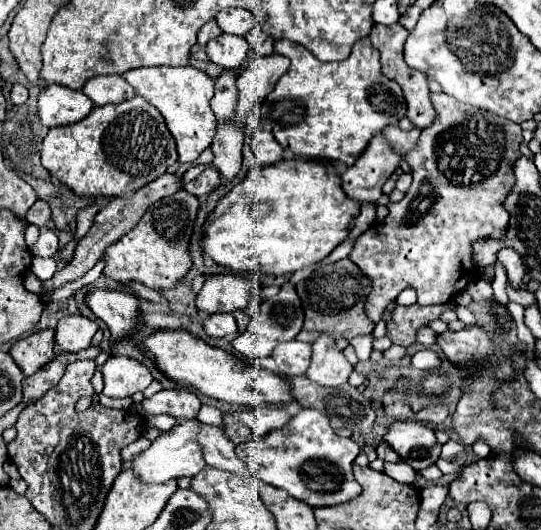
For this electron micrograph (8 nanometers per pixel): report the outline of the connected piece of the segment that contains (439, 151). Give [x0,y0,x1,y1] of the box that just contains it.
[349,92,523,324]

